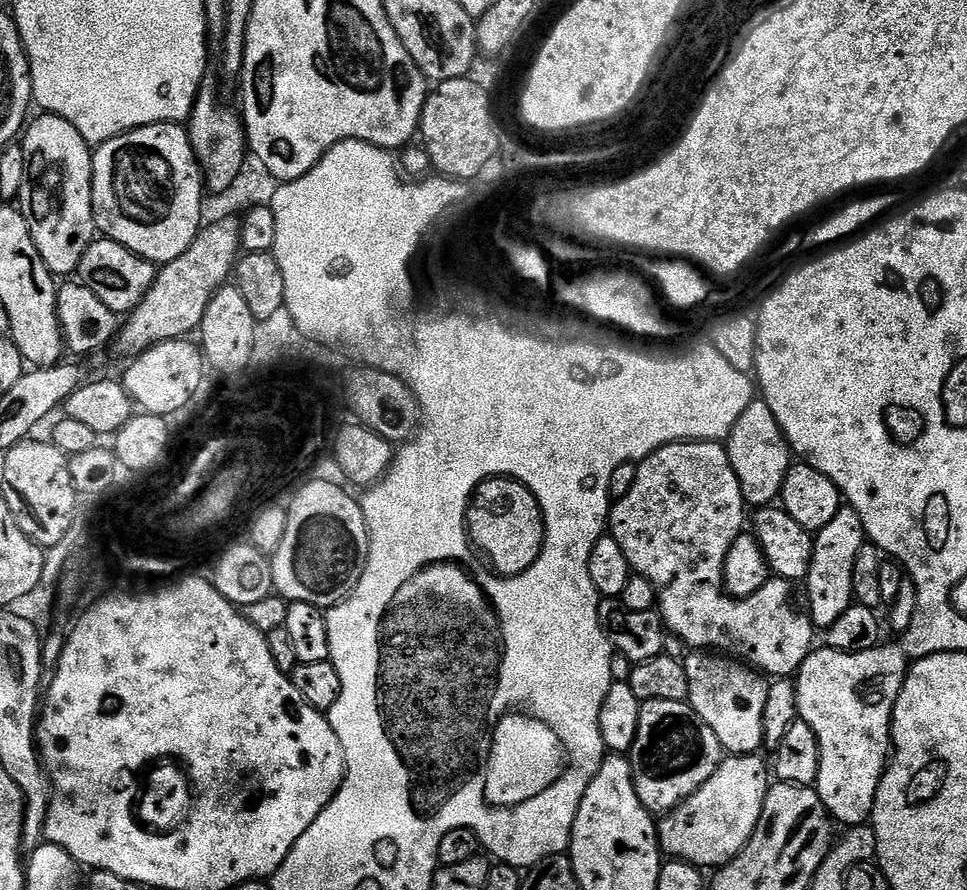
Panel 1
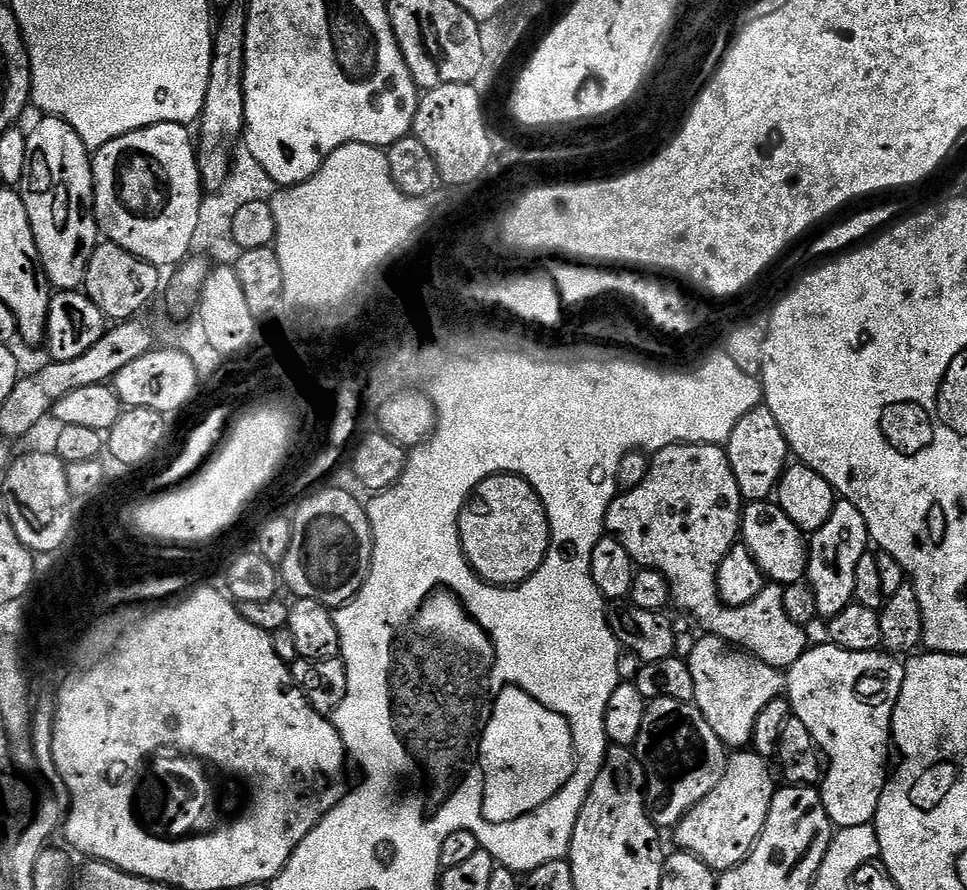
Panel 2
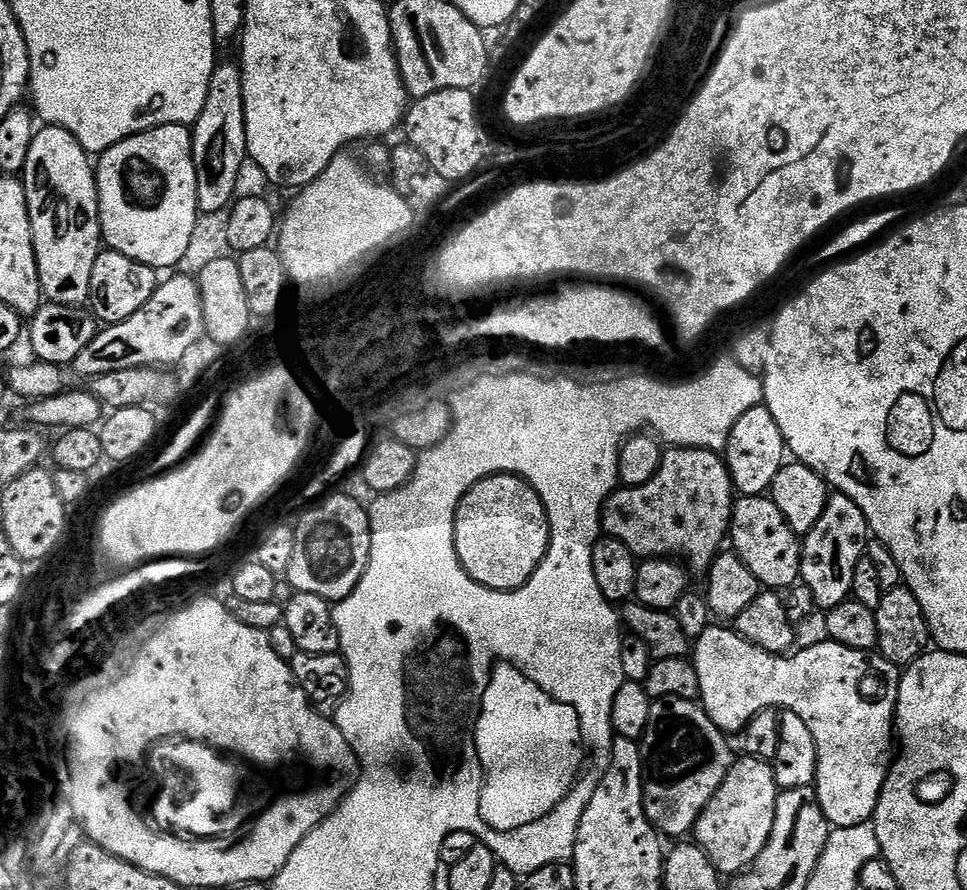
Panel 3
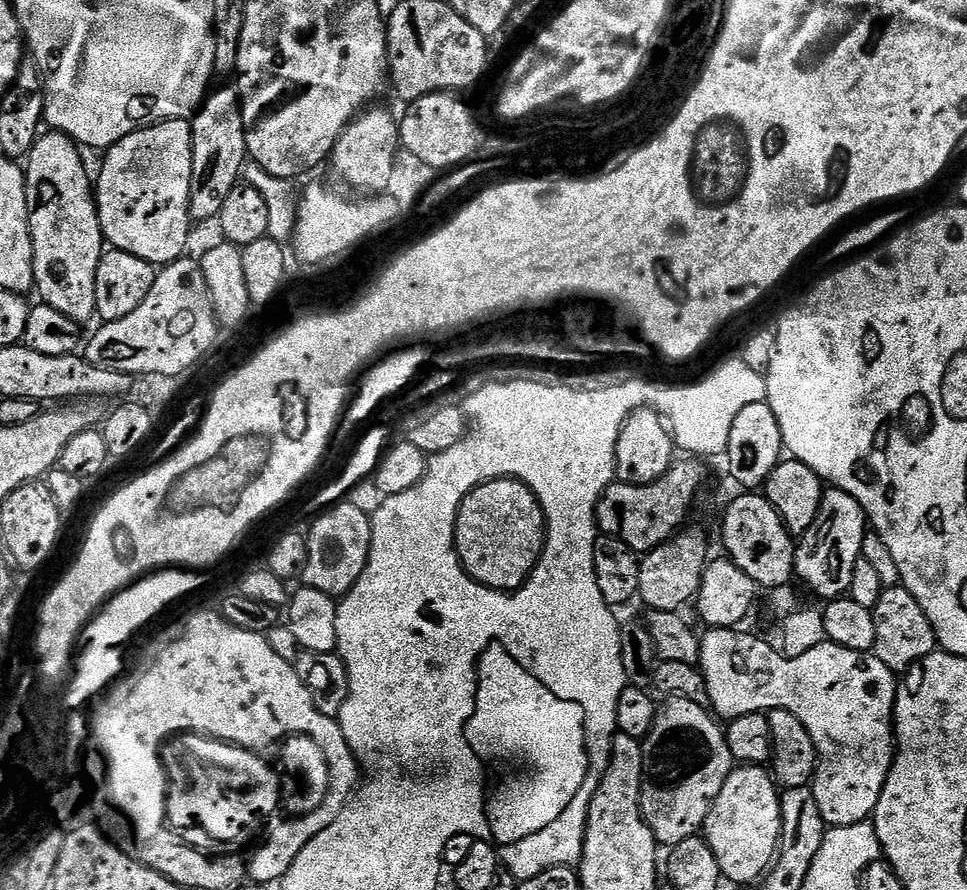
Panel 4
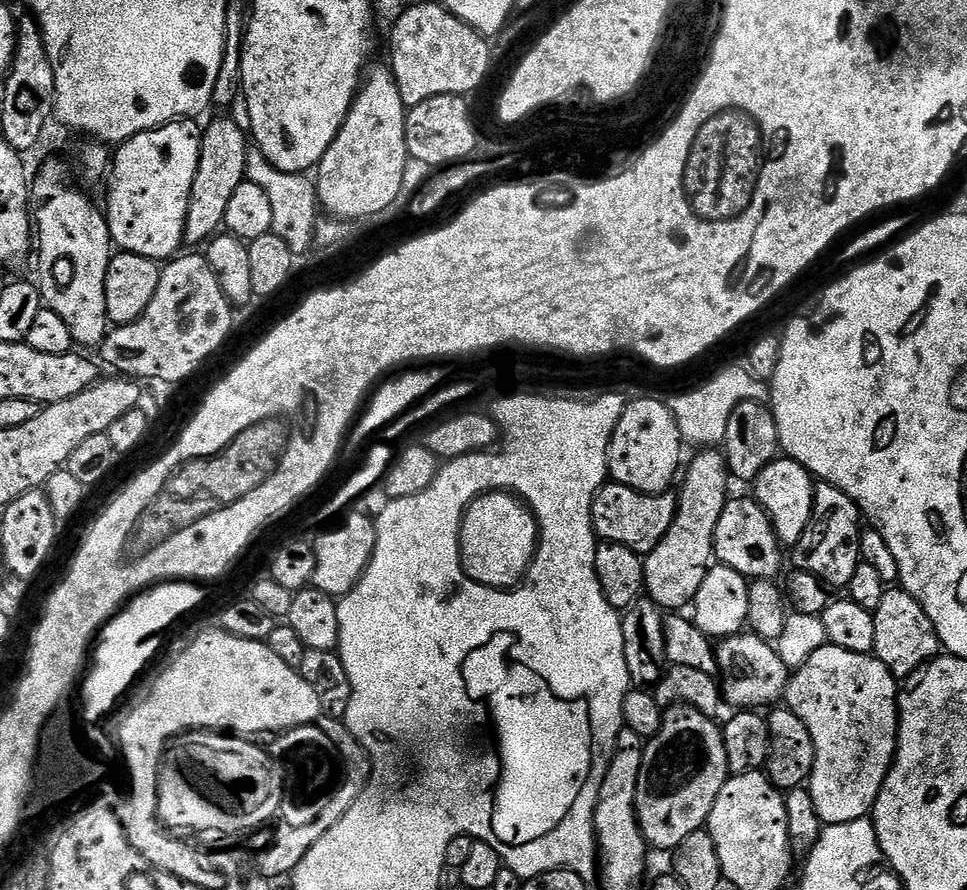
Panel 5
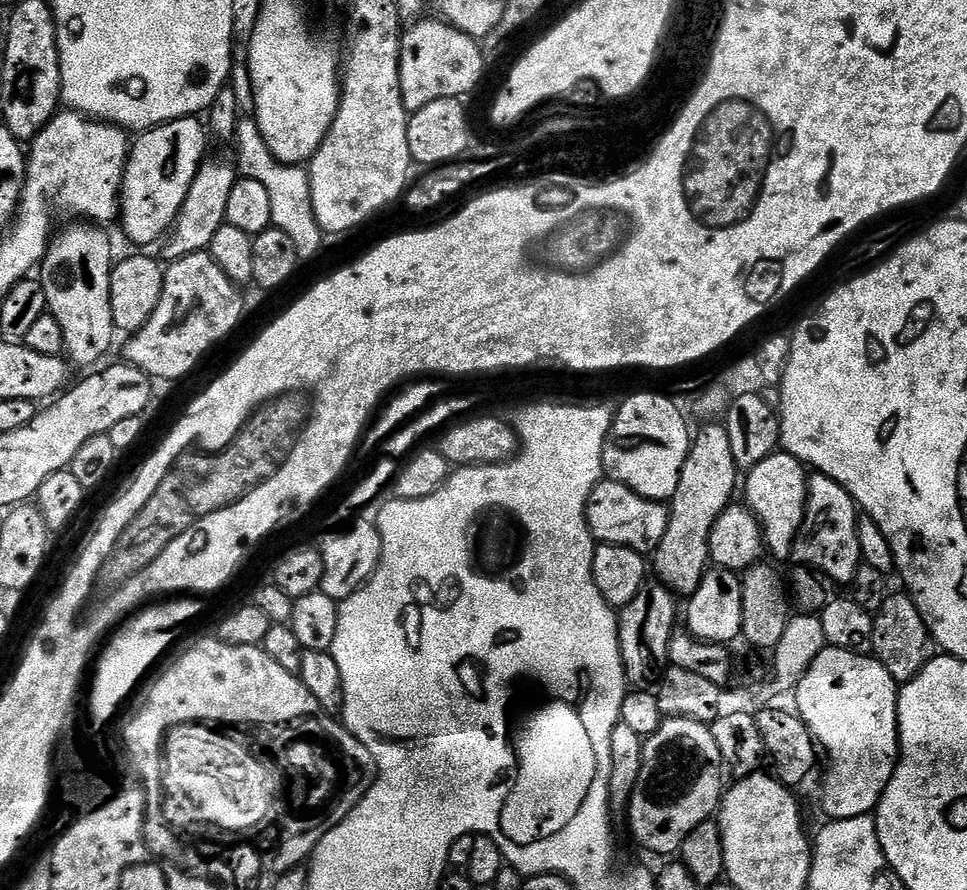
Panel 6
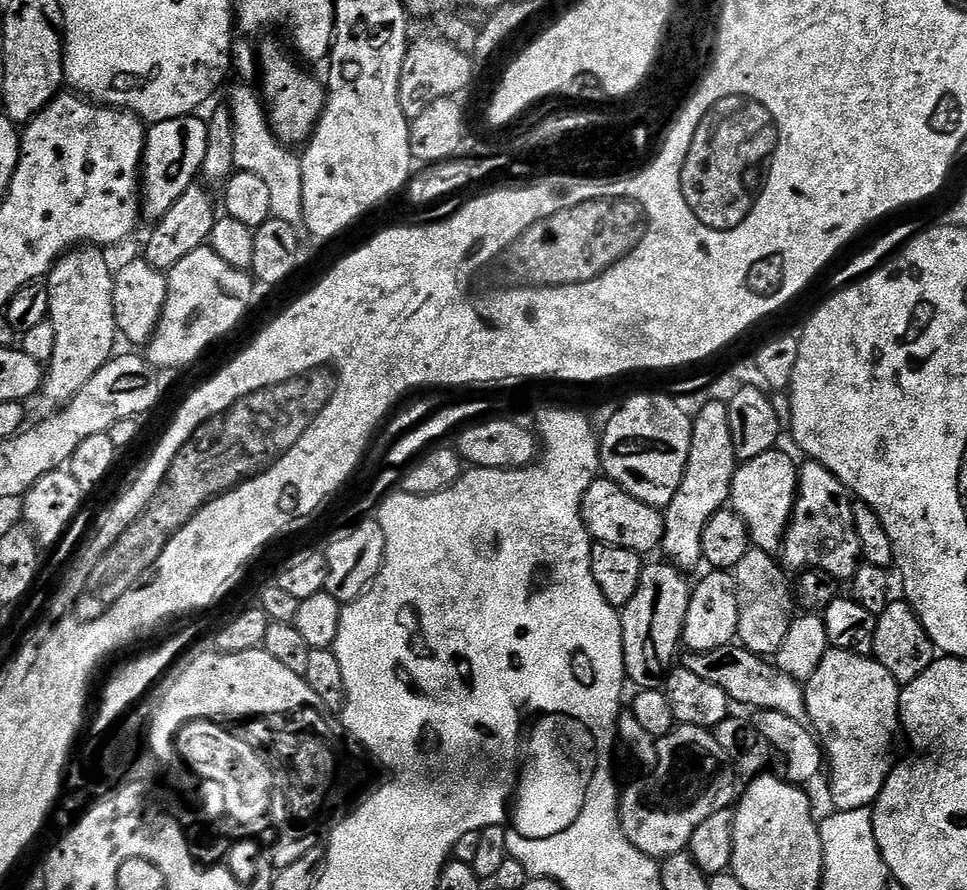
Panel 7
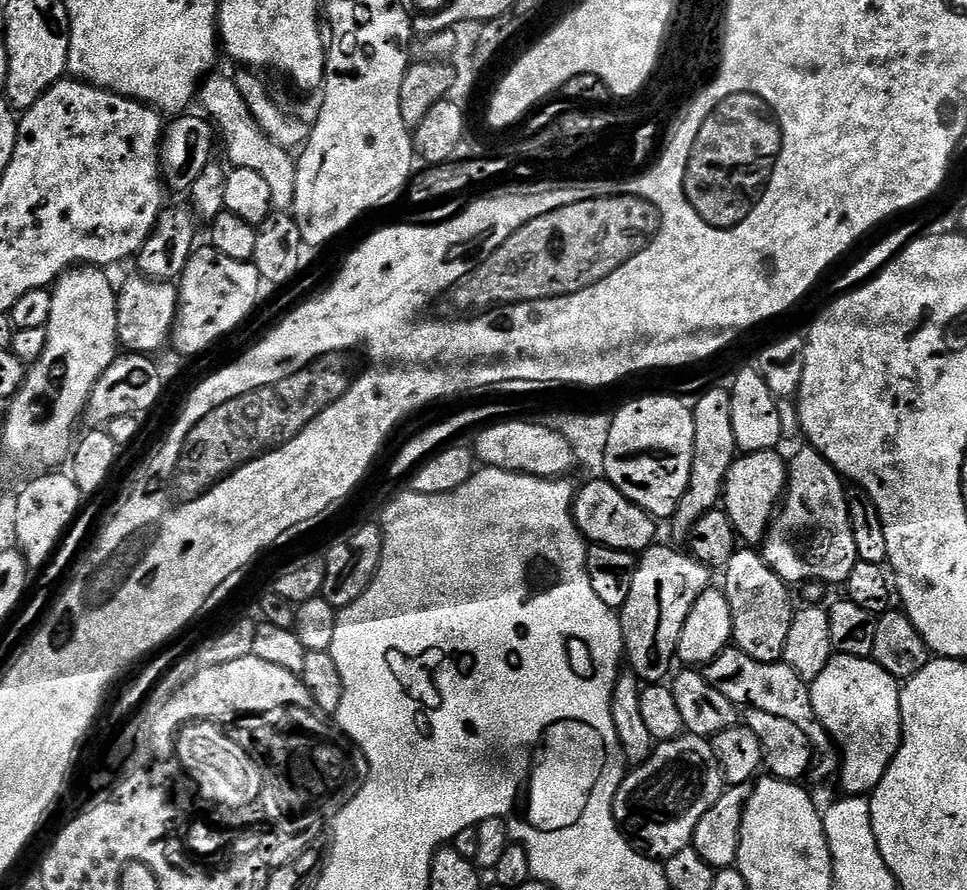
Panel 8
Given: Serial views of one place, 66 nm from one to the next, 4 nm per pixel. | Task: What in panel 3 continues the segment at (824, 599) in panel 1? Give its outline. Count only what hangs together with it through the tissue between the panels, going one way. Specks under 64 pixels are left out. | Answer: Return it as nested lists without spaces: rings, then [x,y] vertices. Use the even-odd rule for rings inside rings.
[[[833,491],[826,502],[826,510],[822,510],[822,518],[818,518],[814,530],[810,530],[802,540],[800,580],[816,599],[817,609],[833,608],[851,597],[854,570],[866,554],[869,539],[868,523],[862,510],[858,510],[858,506],[850,502],[850,498]]]

